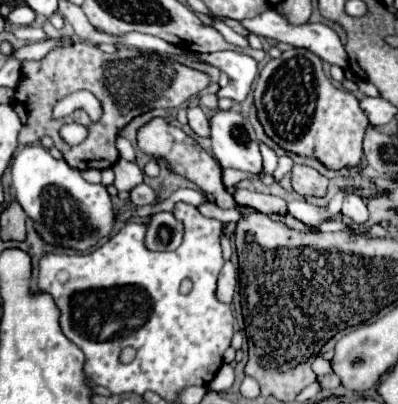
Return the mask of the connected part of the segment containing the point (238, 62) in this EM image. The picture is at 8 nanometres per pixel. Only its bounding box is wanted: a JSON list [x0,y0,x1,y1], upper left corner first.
[198,50,258,102]

